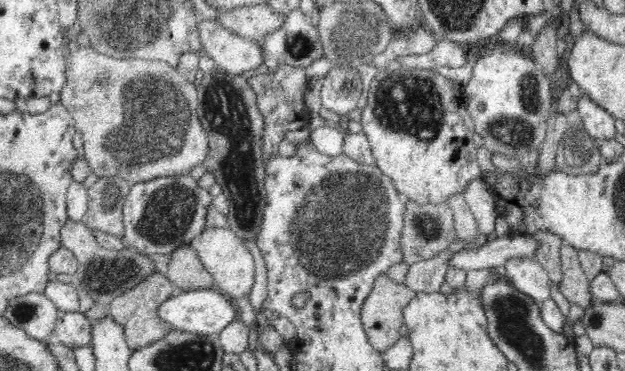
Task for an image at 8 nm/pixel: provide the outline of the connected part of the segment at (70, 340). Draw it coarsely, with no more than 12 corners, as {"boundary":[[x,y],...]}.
{"boundary":[[61,312],[52,338],[74,349],[89,344],[93,322]]}

